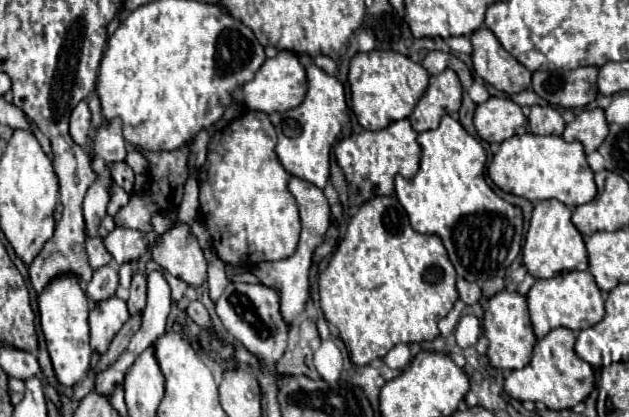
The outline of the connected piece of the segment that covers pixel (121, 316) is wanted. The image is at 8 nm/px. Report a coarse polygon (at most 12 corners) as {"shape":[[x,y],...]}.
{"shape":[[111,296],[89,310],[91,346],[105,352],[129,320],[127,304]]}

